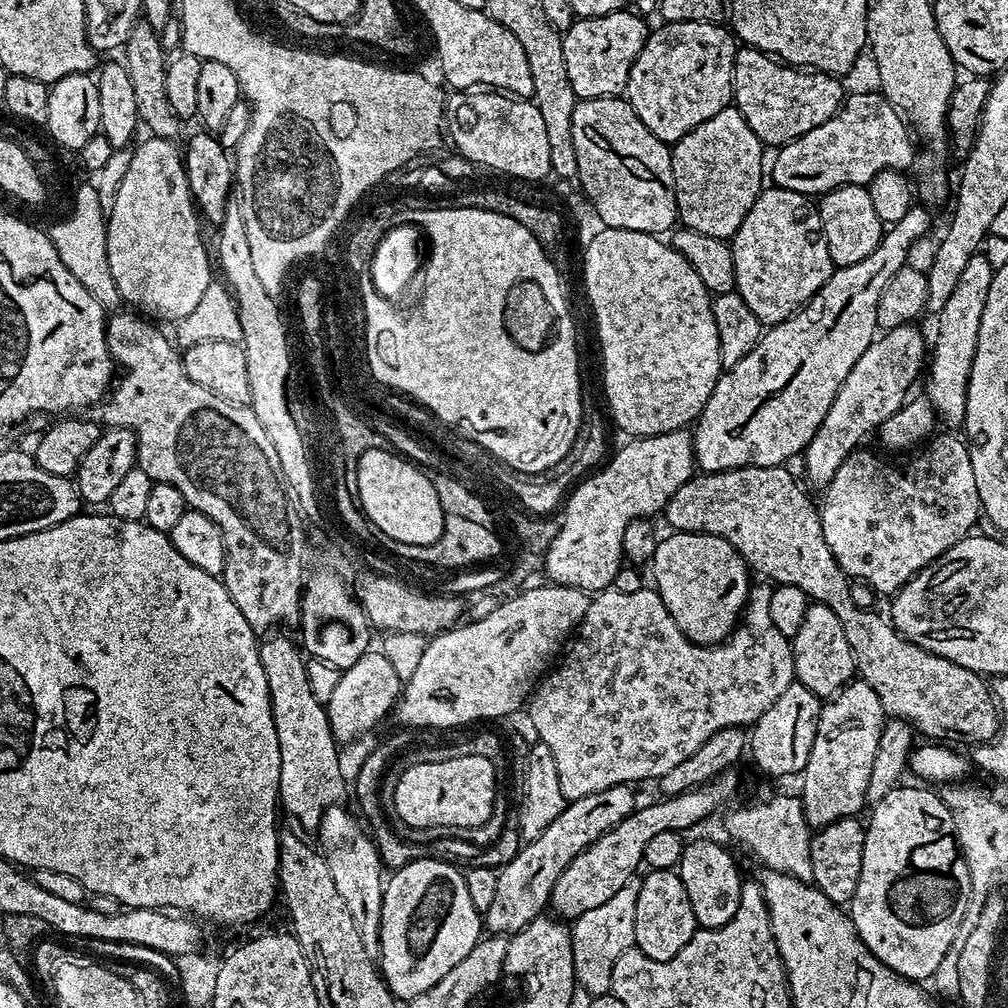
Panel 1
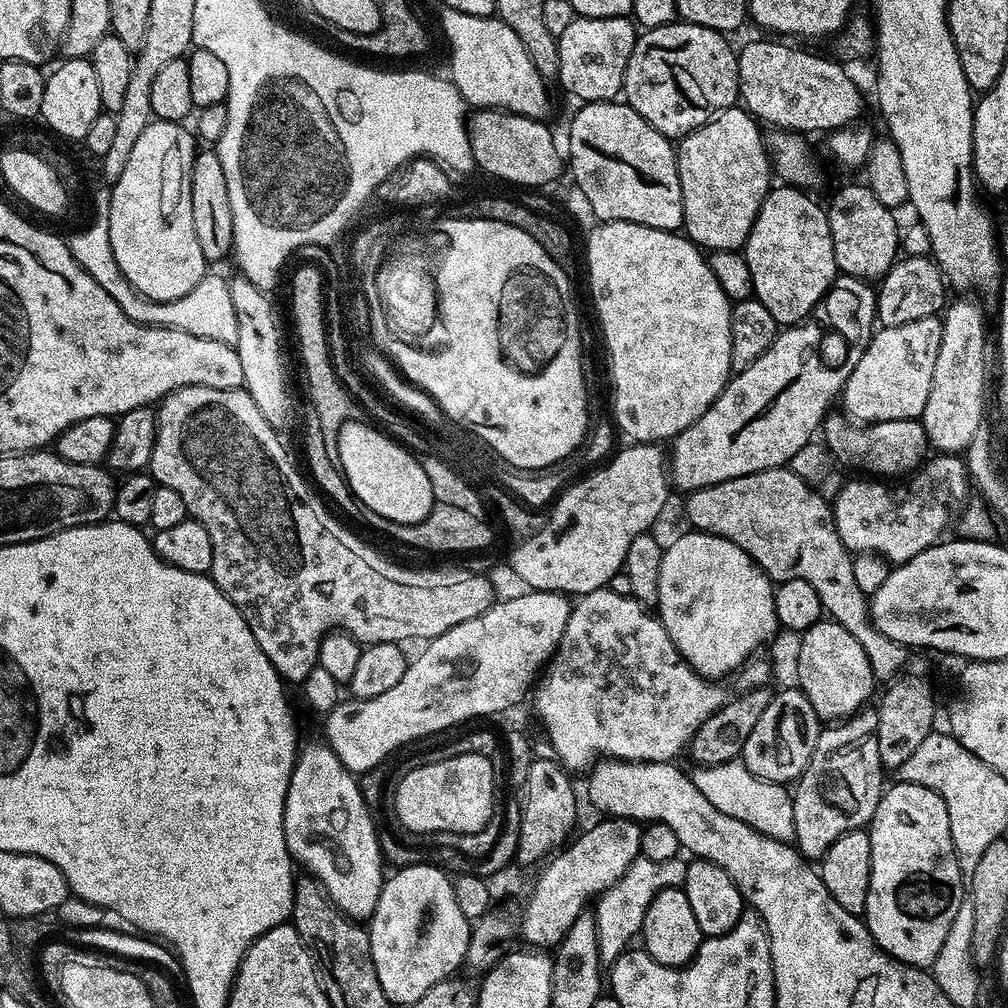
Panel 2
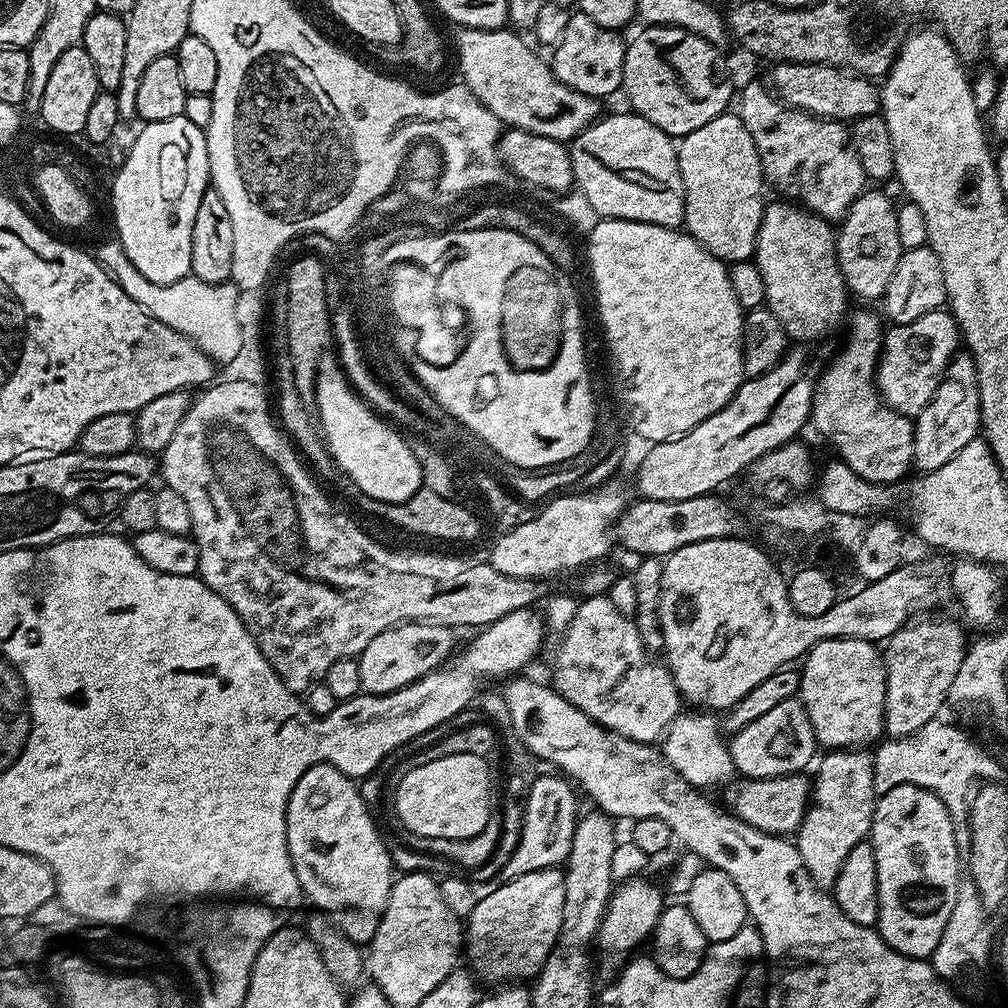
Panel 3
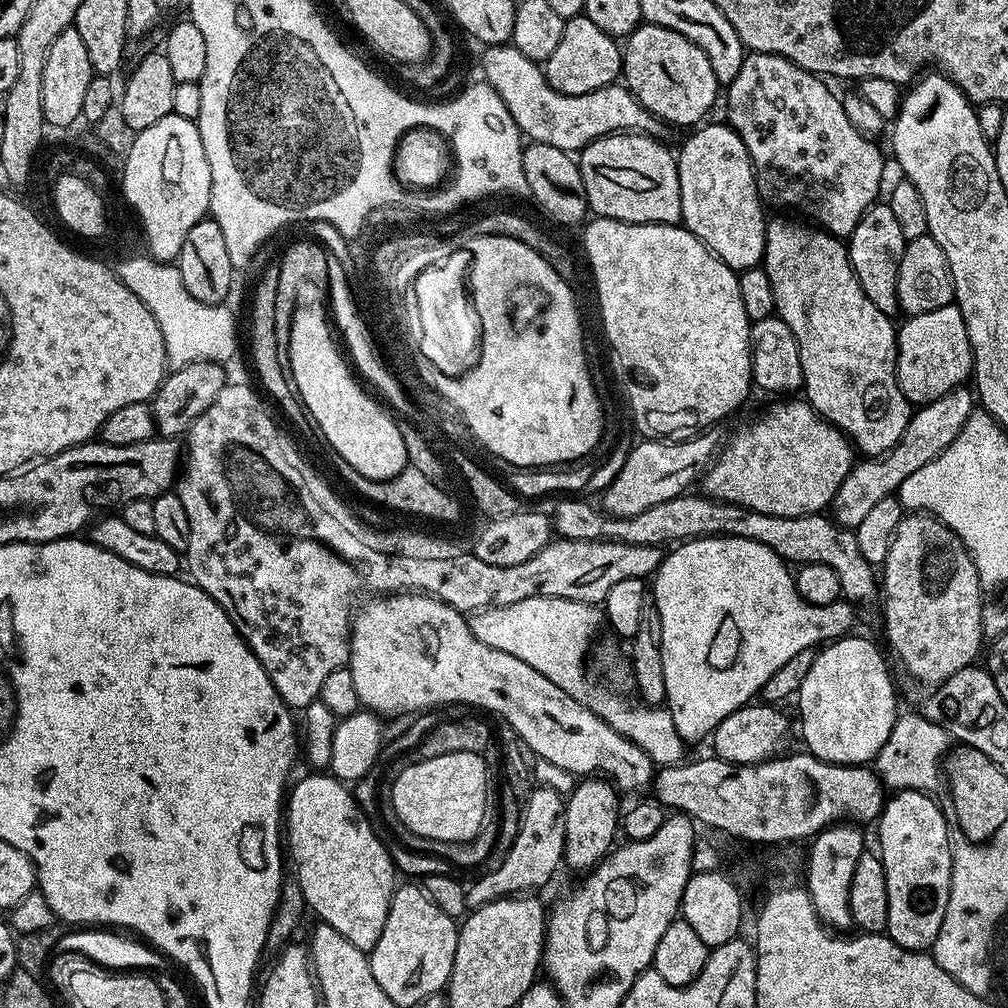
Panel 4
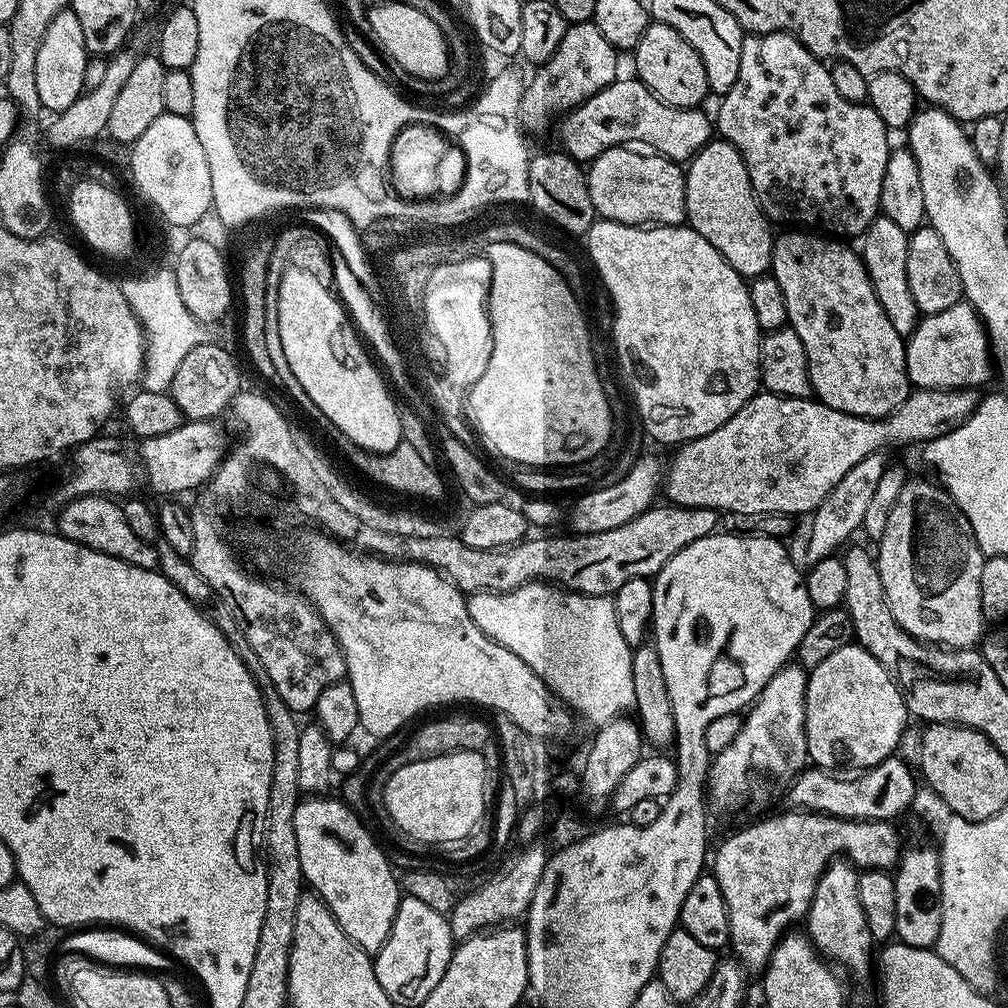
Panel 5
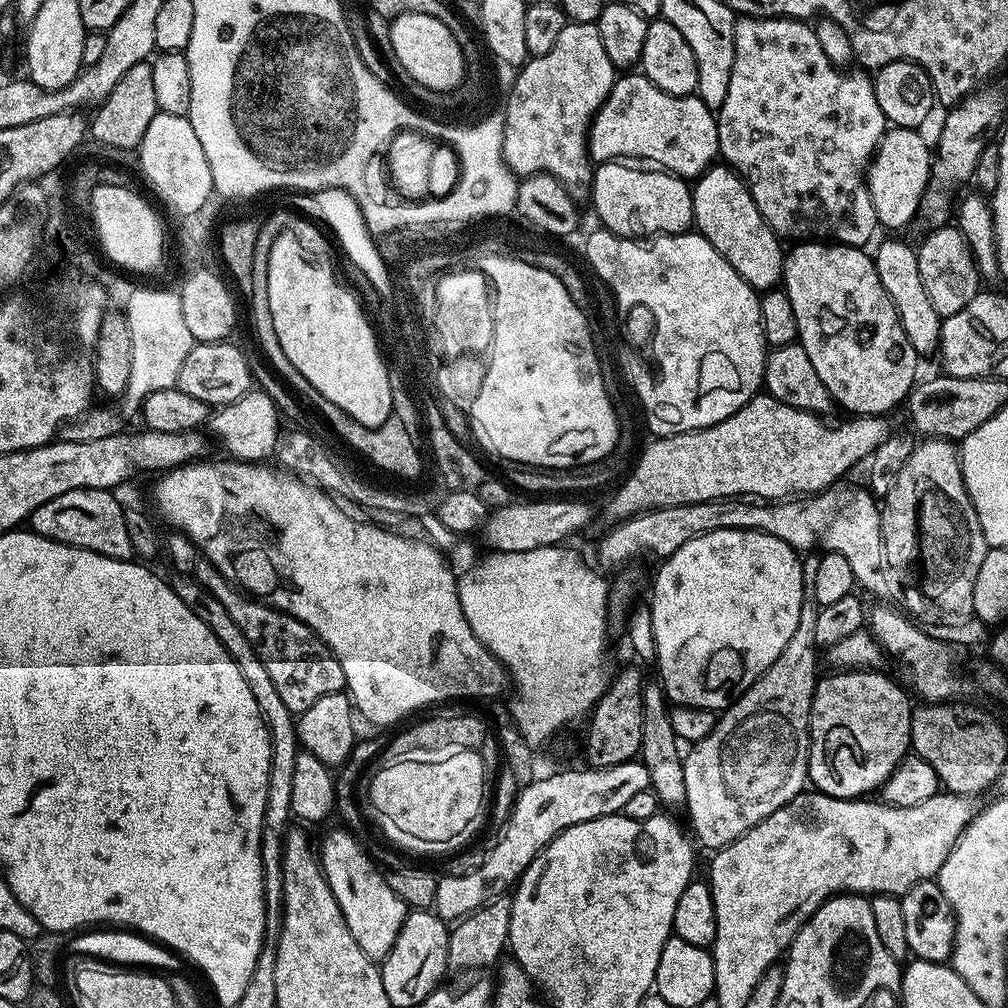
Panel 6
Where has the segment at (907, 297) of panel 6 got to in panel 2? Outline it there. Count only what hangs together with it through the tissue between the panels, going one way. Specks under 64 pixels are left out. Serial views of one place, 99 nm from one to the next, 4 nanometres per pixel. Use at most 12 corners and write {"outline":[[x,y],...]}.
{"outline":[[867,184],[826,204],[834,262],[879,281],[900,252],[897,213]]}

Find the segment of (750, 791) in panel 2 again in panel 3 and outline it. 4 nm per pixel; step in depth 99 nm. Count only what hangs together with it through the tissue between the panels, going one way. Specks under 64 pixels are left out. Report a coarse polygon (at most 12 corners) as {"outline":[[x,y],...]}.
{"outline":[[681,711],[664,760],[701,790],[734,776],[721,721]]}

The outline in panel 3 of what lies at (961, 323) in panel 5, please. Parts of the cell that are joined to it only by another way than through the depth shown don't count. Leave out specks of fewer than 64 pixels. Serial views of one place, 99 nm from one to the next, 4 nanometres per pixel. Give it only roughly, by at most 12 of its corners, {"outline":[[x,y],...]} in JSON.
{"outline":[[951,311],[892,324],[876,387],[915,418],[962,344]]}

